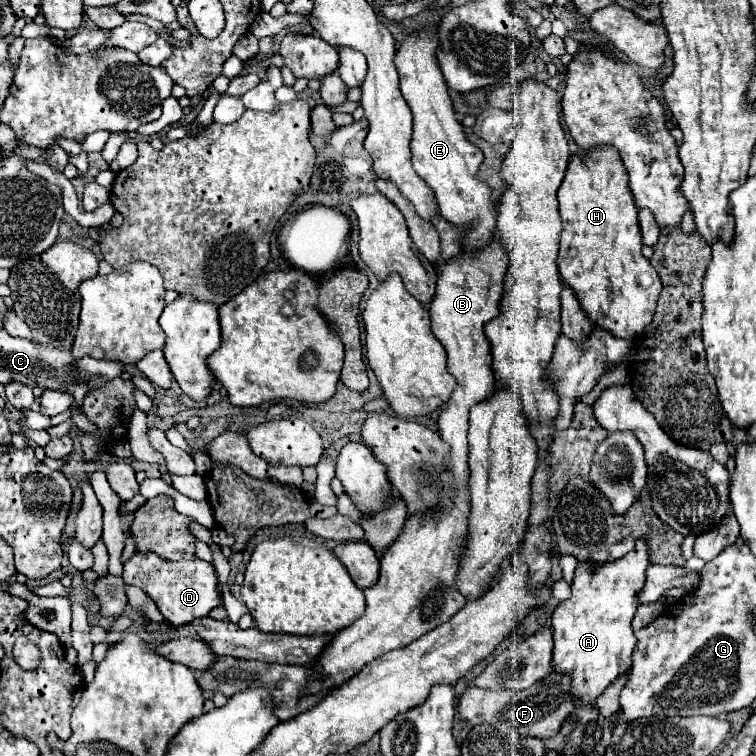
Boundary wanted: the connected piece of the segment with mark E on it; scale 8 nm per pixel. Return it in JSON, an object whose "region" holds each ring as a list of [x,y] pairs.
{"region":[[[425,28],[419,34],[409,36],[395,54],[401,92],[413,112],[413,166],[417,176],[421,176],[435,192],[439,212],[445,216],[445,220],[459,226],[469,226],[463,236],[463,246],[477,250],[483,248],[495,232],[497,206],[491,200],[491,188],[477,180],[483,152],[467,140],[463,126],[455,118],[451,98],[447,94],[447,84],[435,58],[435,48],[437,32],[435,28]]]}

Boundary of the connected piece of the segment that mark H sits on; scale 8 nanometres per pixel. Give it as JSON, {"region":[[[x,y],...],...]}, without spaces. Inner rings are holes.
{"region":[[[611,148],[573,156],[557,198],[563,220],[557,266],[563,284],[575,292],[595,328],[617,338],[635,340],[653,320],[661,280],[641,254],[637,206],[631,200],[631,192],[627,192],[623,164],[619,164]]]}

